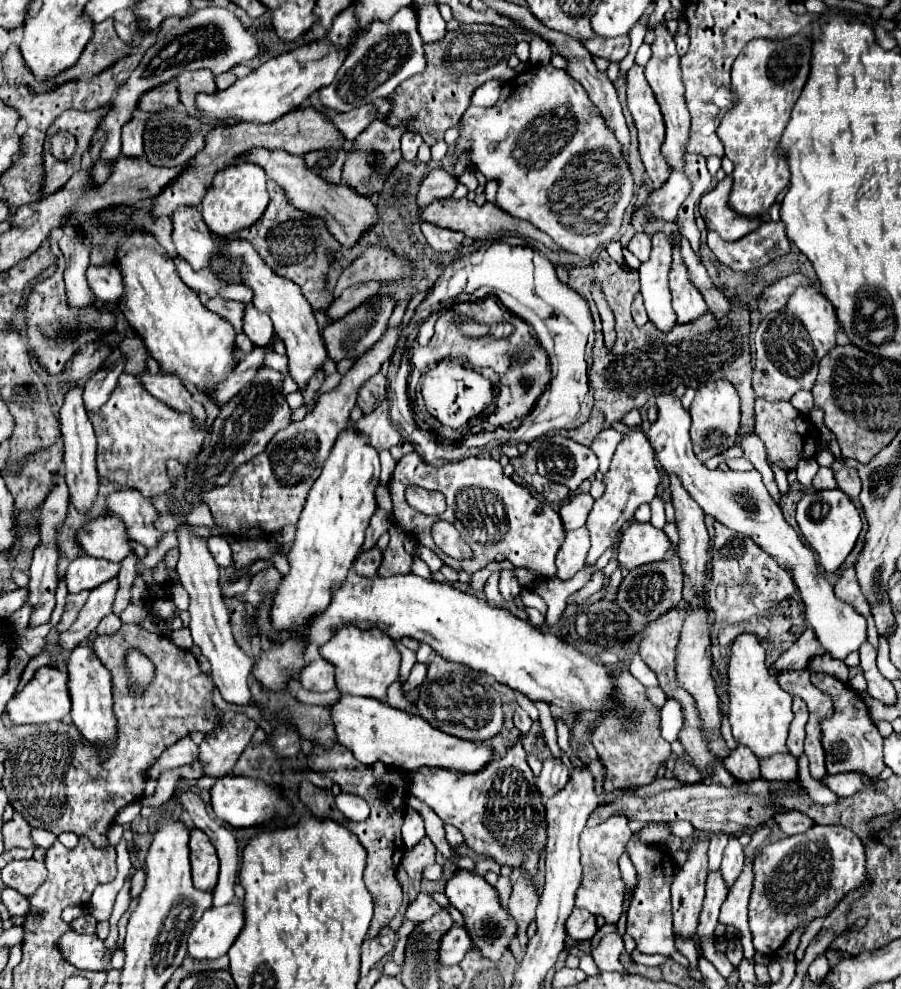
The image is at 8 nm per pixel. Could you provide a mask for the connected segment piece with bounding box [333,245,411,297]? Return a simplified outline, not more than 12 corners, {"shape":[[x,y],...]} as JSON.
{"shape":[[373,245],[343,269],[335,297],[365,281],[409,275],[385,247]]}

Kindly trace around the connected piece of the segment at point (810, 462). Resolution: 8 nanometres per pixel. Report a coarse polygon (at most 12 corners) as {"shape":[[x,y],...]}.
{"shape":[[801,457],[795,473],[799,483],[811,487],[819,463]]}

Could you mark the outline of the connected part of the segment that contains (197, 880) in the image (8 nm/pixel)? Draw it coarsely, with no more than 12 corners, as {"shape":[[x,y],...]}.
{"shape":[[193,829],[193,885],[213,891],[219,859],[201,829]]}

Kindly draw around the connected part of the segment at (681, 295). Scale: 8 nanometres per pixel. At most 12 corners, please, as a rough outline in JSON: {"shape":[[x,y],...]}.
{"shape":[[677,245],[669,287],[679,325],[707,313]]}

